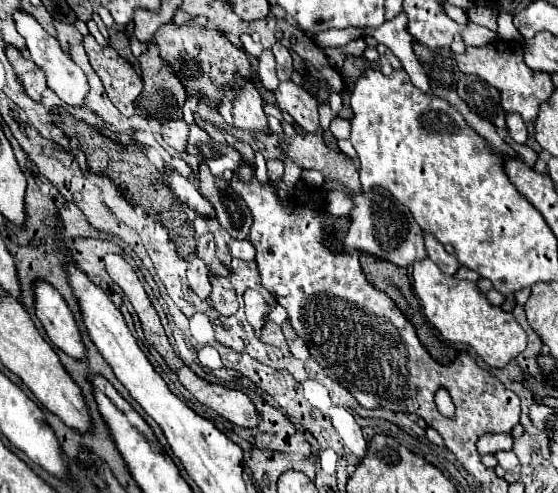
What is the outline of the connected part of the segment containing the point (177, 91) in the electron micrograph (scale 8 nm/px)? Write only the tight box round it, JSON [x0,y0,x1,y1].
[137,41,187,123]

